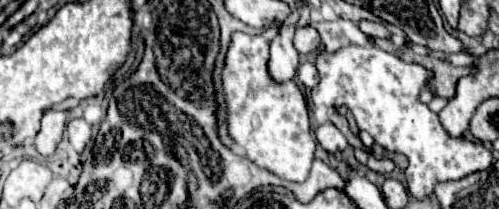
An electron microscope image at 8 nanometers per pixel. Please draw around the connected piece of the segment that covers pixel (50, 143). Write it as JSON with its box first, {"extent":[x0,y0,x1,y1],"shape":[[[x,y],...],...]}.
{"extent":[34,110,66,156],"shape":[[[48,110],[42,118],[42,128],[36,134],[34,146],[42,156],[50,156],[56,148],[56,144],[62,138],[62,130],[66,126],[66,112],[56,112],[56,110]]]}

